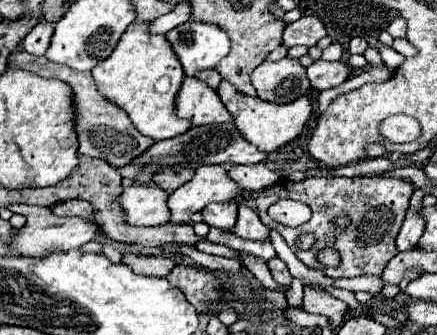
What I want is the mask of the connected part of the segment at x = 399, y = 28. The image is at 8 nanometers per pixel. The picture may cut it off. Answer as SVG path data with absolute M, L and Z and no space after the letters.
M397 17L397 19L389 25L387 31L389 31L389 35L395 37L395 39L397 39L397 37L405 37L405 33L407 33L407 23L405 23L405 19L403 19L403 17Z

